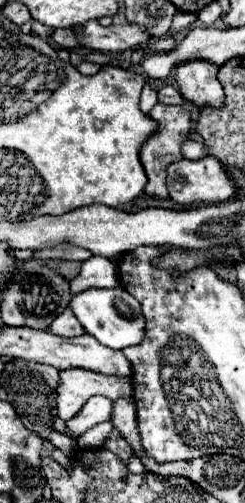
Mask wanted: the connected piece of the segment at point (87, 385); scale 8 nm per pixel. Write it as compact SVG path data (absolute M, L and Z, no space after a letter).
M83 369L61 371L61 381L57 389L59 417L63 421L73 419L93 395L103 395L109 399L133 397L133 381L127 377L101 375Z

